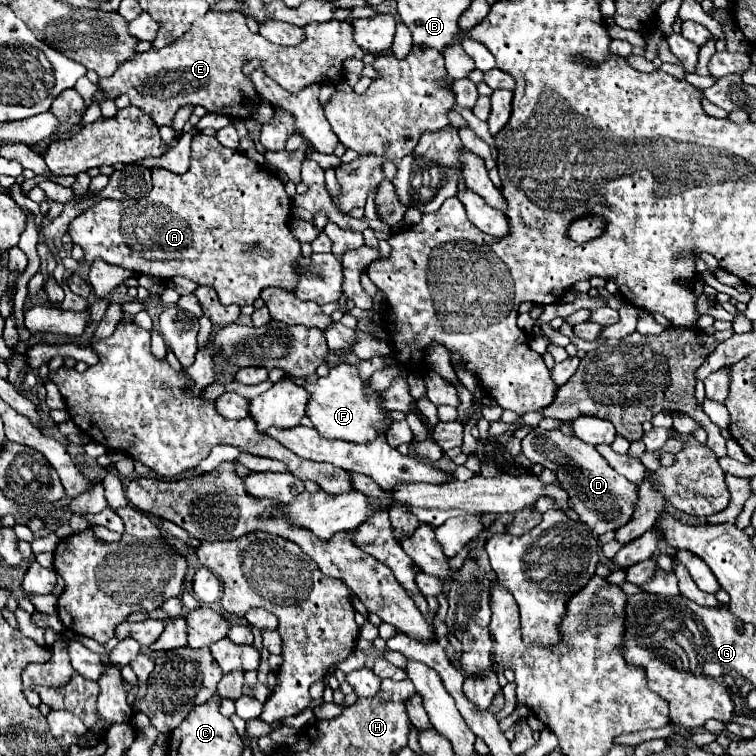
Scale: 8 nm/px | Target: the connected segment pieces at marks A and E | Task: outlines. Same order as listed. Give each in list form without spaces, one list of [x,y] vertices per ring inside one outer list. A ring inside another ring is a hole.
[[[196,133],[194,139],[192,139],[192,159],[190,159],[190,169],[182,175],[176,175],[168,169],[160,169],[160,167],[152,167],[152,191],[146,195],[146,197],[140,197],[140,199],[124,199],[124,201],[116,201],[116,199],[100,199],[96,201],[90,209],[86,209],[84,213],[80,213],[76,219],[72,219],[72,223],[68,225],[68,235],[72,237],[72,243],[80,245],[84,249],[84,261],[88,267],[94,263],[94,259],[104,259],[106,263],[110,265],[116,265],[116,267],[124,267],[124,269],[130,269],[134,273],[142,273],[142,275],[150,275],[150,277],[158,277],[158,279],[172,279],[172,277],[186,277],[198,285],[206,285],[206,287],[212,287],[220,301],[224,305],[232,305],[236,303],[238,307],[244,307],[244,305],[252,305],[254,299],[260,297],[262,289],[264,287],[280,287],[280,289],[286,289],[286,291],[292,291],[292,287],[296,287],[296,269],[294,269],[294,263],[300,255],[300,243],[290,235],[290,229],[288,229],[288,223],[290,223],[290,207],[292,207],[292,201],[290,197],[286,195],[286,189],[284,189],[284,183],[276,177],[276,173],[272,173],[268,167],[264,165],[258,165],[254,161],[250,161],[244,153],[236,151],[236,149],[228,149],[224,145],[220,145],[220,141],[216,137],[210,137],[210,135],[204,135],[204,133]],[[256,249],[266,249],[270,253],[270,257],[260,257],[260,255],[250,255],[250,251],[256,251]]]
[[[208,11],[204,17],[200,17],[200,19],[196,19],[196,21],[192,23],[190,31],[188,31],[182,39],[174,41],[172,45],[168,45],[168,47],[164,47],[164,49],[150,49],[150,51],[146,51],[146,53],[136,53],[130,61],[124,61],[112,77],[100,77],[97,87],[106,92],[108,98],[109,91],[110,93],[126,93],[126,95],[130,97],[130,103],[136,105],[136,107],[140,107],[144,113],[152,115],[152,121],[154,121],[156,125],[170,125],[174,113],[176,113],[180,107],[184,107],[184,105],[202,105],[202,107],[204,107],[206,111],[210,111],[210,113],[226,115],[226,117],[232,117],[232,119],[250,119],[250,117],[254,117],[254,115],[258,113],[258,107],[260,107],[260,95],[258,95],[256,85],[252,83],[250,75],[244,75],[244,65],[246,65],[248,61],[252,61],[252,59],[260,59],[260,67],[264,69],[264,73],[266,73],[270,79],[274,79],[274,81],[276,81],[280,87],[284,87],[288,93],[296,93],[296,91],[302,91],[304,87],[308,87],[308,85],[312,85],[312,83],[322,83],[322,85],[324,85],[324,83],[334,83],[334,85],[336,85],[336,83],[344,81],[344,61],[350,59],[350,57],[364,57],[364,55],[368,55],[368,51],[360,51],[360,47],[358,47],[356,41],[352,39],[352,23],[350,23],[350,21],[336,21],[336,19],[332,19],[332,21],[326,21],[326,23],[310,23],[310,25],[304,27],[304,41],[298,43],[298,47],[280,47],[280,45],[276,45],[276,43],[266,41],[266,39],[260,37],[258,33],[252,33],[252,31],[248,29],[248,25],[246,25],[246,17],[244,17],[242,13],[216,13],[216,11]]]

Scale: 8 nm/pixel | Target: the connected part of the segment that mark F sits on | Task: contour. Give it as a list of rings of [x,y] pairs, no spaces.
[[[340,363],[330,369],[326,377],[320,377],[314,383],[304,385],[310,391],[310,401],[306,407],[306,415],[318,433],[326,439],[344,439],[354,443],[370,443],[380,431],[374,427],[376,423],[392,423],[390,411],[384,407],[382,395],[370,387],[368,379],[360,377],[356,365]]]

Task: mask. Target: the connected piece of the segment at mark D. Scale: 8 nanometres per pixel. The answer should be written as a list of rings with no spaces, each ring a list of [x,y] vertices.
[[[534,427],[522,439],[522,453],[530,459],[530,463],[540,463],[552,471],[556,471],[560,485],[568,491],[574,501],[572,507],[578,513],[580,521],[592,529],[594,535],[602,535],[606,531],[614,531],[628,523],[634,505],[636,505],[636,485],[628,483],[622,475],[618,475],[600,455],[598,451],[582,443],[576,437],[566,437],[558,429],[546,431]]]

